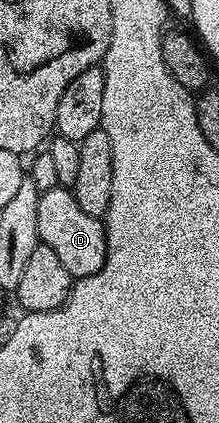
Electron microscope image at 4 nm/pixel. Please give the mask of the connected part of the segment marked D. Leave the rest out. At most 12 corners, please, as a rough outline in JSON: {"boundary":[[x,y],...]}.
{"boundary":[[72,190],[41,192],[37,238],[74,280],[103,269],[105,224]]}

